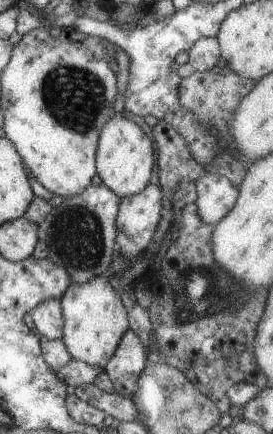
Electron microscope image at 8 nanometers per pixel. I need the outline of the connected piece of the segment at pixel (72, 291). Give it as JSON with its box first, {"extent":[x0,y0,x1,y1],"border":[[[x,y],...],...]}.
{"extent":[59,275,129,368],"border":[[[102,275],[83,283],[71,282],[59,298],[59,303],[63,316],[63,333],[60,339],[68,354],[74,360],[103,368],[111,359],[120,337],[129,329],[127,310],[121,302],[121,296],[110,286],[109,278]]]}

